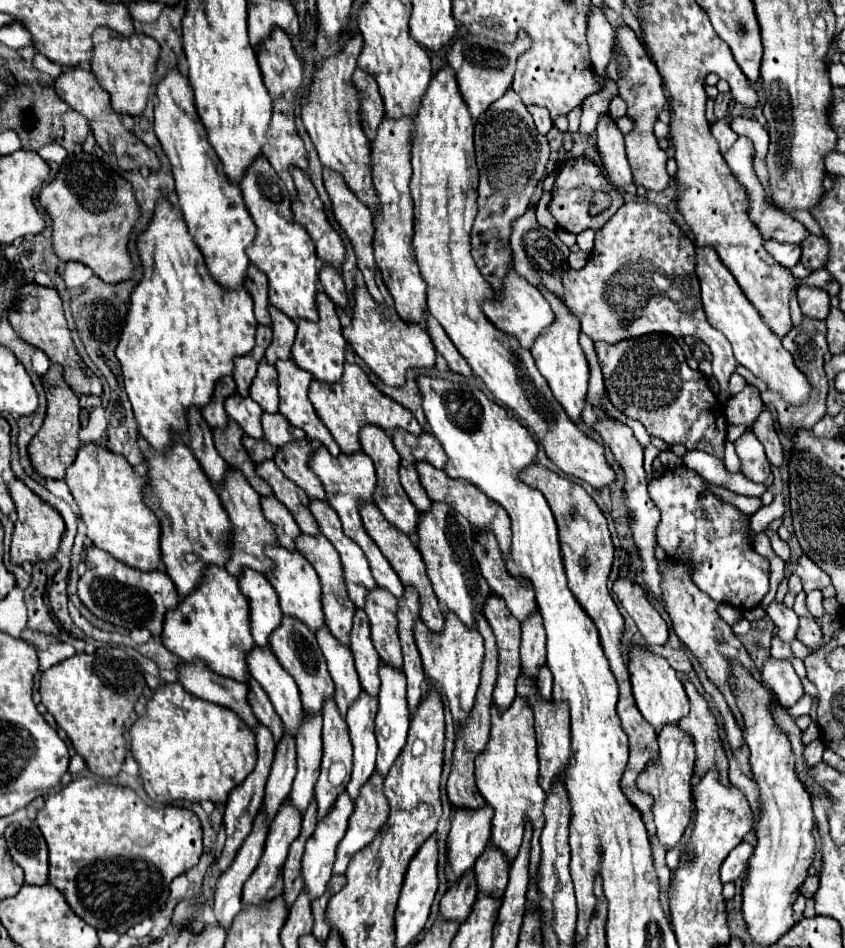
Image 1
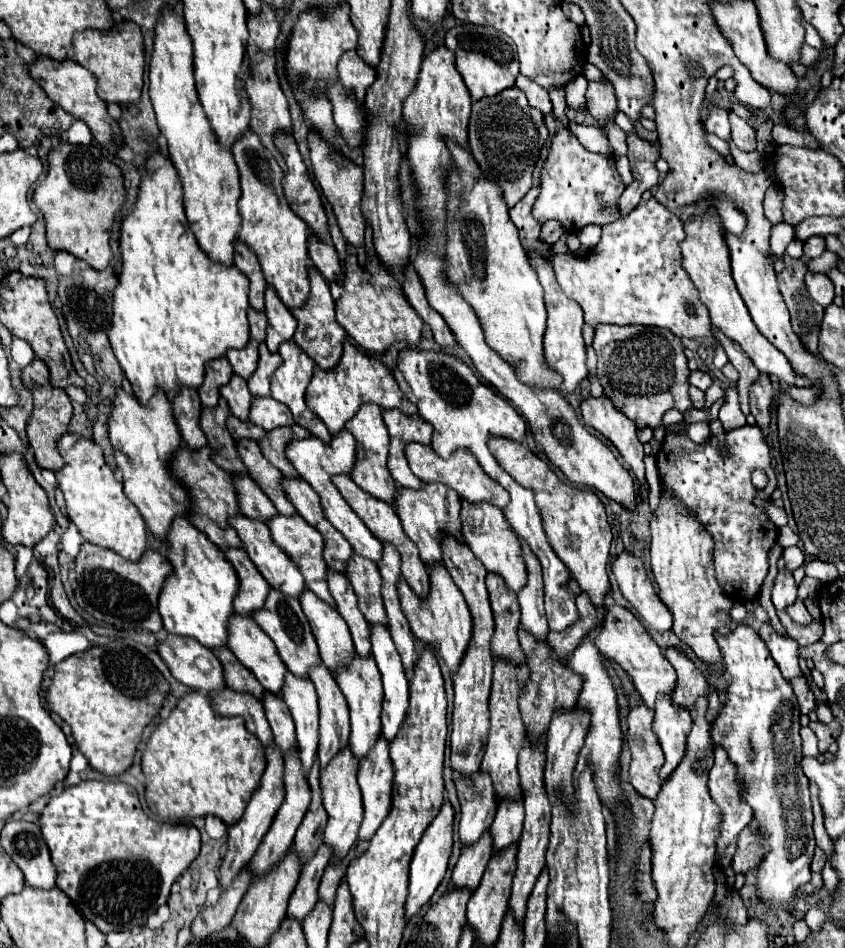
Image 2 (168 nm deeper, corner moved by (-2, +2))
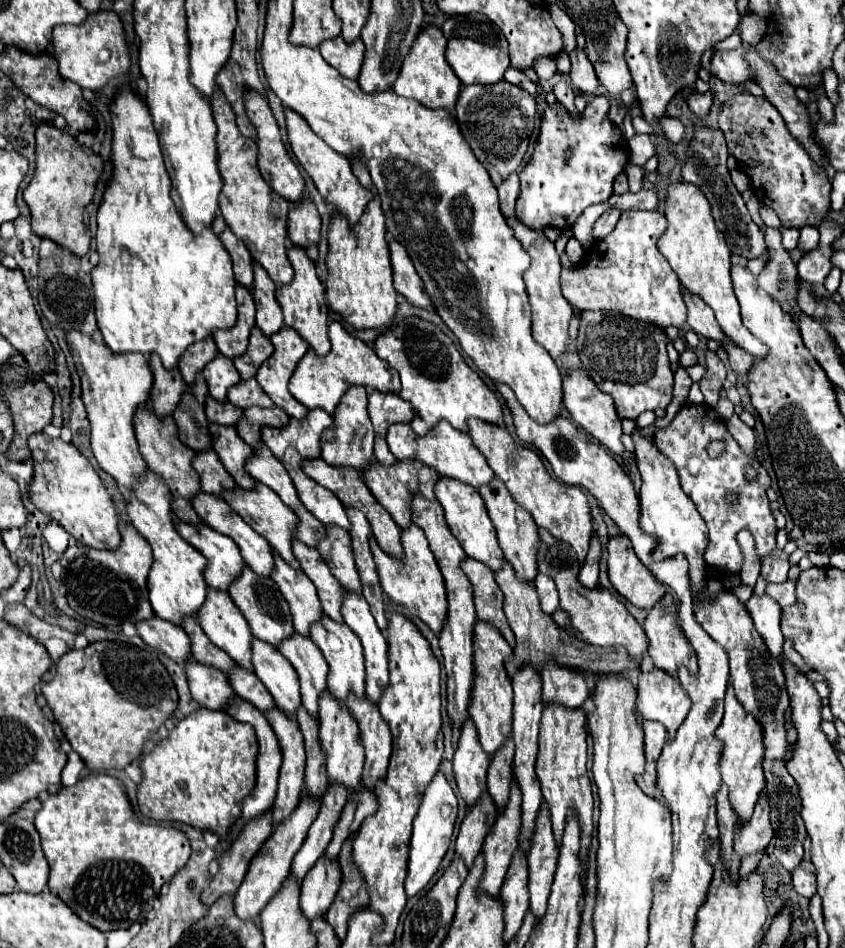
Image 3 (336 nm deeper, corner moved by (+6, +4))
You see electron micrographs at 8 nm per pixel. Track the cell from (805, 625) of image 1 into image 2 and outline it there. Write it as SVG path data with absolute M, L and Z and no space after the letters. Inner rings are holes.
M799 598L795 600L795 604L791 604L791 608L787 608L787 614L799 624L809 624L813 620L811 614L807 612L807 608L805 608L805 602L799 600Z

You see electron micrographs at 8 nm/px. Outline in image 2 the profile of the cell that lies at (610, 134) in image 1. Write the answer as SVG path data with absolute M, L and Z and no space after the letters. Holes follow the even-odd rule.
M607 78L595 82L595 80L589 80L589 86L587 86L587 94L585 94L585 104L587 104L587 110L589 114L599 122L607 122L611 120L611 114L615 112L617 108L617 100L615 100L615 92L611 88L611 82Z

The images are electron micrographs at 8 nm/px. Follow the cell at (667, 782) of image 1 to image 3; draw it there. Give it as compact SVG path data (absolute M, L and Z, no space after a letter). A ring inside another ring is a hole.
M651 670L651 672L641 672L639 674L639 686L637 686L637 712L641 714L643 720L657 720L665 726L667 730L667 742L675 738L677 728L685 720L689 712L689 698L685 690L681 688L677 678L667 678L661 670Z

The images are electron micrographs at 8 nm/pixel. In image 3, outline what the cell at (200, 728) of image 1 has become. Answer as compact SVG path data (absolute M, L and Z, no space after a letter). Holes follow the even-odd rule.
M197 708L195 712L191 712L189 716L185 716L183 720L179 720L175 724L175 728L167 734L167 738L159 740L155 744L155 748L151 752L147 752L141 760L141 772L143 772L143 780L139 784L139 790L137 790L137 800L139 800L139 810L143 816L151 818L151 820L157 820L157 822L185 822L185 824L191 824L195 828L201 828L201 830L213 830L217 836L221 836L223 840L223 834L227 834L227 830L231 828L231 822L235 822L235 818L239 818L239 806L243 802L243 798L247 794L251 794L251 790L255 788L255 754L257 754L257 742L255 742L255 732L249 724L243 724L243 722L237 722L233 720L227 712L221 712L221 710L207 710L207 708Z

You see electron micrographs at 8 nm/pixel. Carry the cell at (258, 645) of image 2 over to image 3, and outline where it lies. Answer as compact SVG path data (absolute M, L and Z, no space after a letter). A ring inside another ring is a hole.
M209 588L207 602L199 610L199 624L209 640L225 650L237 666L253 672L253 634L229 594L219 594L219 590Z

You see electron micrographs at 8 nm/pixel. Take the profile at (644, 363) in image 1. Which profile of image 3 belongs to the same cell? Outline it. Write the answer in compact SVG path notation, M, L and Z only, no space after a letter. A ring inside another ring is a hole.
M591 310L581 314L579 358L597 388L613 396L619 418L635 420L641 412L667 408L673 400L673 370L667 356L667 342L665 332L649 322Z

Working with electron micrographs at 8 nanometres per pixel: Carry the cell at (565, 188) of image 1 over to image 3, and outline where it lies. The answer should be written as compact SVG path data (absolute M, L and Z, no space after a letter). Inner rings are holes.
M597 94L587 100L587 108L579 122L561 106L549 106L541 118L541 134L535 144L535 152L529 164L521 170L519 180L523 194L517 202L517 218L531 230L557 228L569 230L585 208L607 202L613 196L613 180L623 172L629 160L629 146L621 130L609 122L609 100L605 94ZM571 148L573 156L565 160L565 150ZM561 208L567 226L561 220Z

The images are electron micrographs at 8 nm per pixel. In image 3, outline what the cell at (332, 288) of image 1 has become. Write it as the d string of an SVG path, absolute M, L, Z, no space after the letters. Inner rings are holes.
M309 196L303 198L303 206L291 206L289 212L289 240L299 248L319 244L321 218Z

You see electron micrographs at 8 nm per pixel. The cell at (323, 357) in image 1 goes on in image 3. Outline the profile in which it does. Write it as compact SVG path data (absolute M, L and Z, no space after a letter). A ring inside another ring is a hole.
M297 246L289 248L289 260L291 260L291 266L295 270L295 278L291 284L277 288L277 302L283 310L285 324L289 328L297 330L299 336L309 342L309 346L315 350L317 356L325 356L325 354L329 354L329 336L327 336L329 310L325 304L323 284L319 282L317 272L315 272L315 264L309 260L305 250L299 250Z

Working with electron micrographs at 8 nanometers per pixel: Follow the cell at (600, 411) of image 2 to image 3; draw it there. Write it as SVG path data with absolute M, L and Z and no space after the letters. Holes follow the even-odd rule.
M581 370L581 372L569 372L565 374L563 378L563 404L565 408L569 410L571 418L587 432L591 434L593 438L597 438L603 446L607 446L611 452L623 456L625 454L625 446L621 442L621 436L623 436L623 430L621 430L621 418L617 416L615 412L615 406L613 406L613 398L603 394L593 382L591 382L591 376Z

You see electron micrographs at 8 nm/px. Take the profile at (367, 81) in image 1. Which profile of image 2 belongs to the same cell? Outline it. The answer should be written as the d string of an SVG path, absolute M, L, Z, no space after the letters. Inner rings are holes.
M345 52L339 60L339 80L347 90L353 90L355 98L359 100L359 104L363 104L365 100L365 90L367 86L373 84L373 80L377 78L375 68L371 68L365 60L359 60L357 52Z

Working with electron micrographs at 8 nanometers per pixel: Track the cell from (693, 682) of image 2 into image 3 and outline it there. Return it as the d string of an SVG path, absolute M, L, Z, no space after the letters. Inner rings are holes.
M665 594L663 602L659 602L659 606L655 606L655 610L651 610L645 618L645 634L649 638L649 656L653 658L653 666L675 676L677 674L677 668L679 666L685 666L689 672L697 672L697 656L695 656L695 650L691 648L691 644L687 642L685 634L681 632L681 628L675 624L677 620L677 606L671 598L671 594Z

